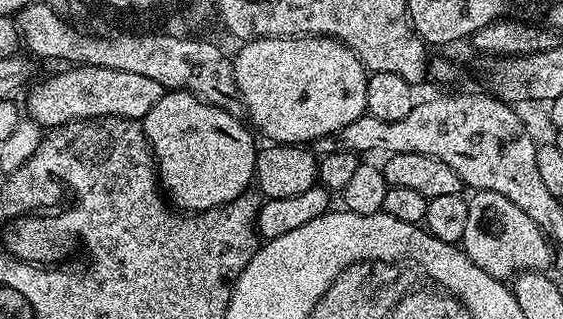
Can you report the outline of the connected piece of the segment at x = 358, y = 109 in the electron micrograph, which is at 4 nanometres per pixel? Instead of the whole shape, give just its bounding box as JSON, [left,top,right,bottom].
[233,38,369,144]

